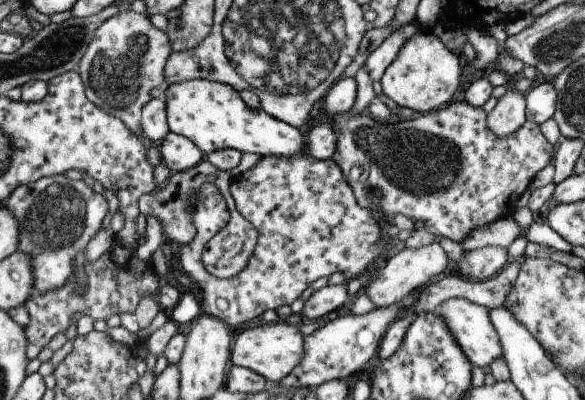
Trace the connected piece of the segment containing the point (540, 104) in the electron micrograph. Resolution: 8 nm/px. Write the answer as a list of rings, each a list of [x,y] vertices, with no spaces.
[[[550,81],[528,89],[523,94],[526,121],[539,125],[548,120],[556,108],[557,96],[558,93]]]

